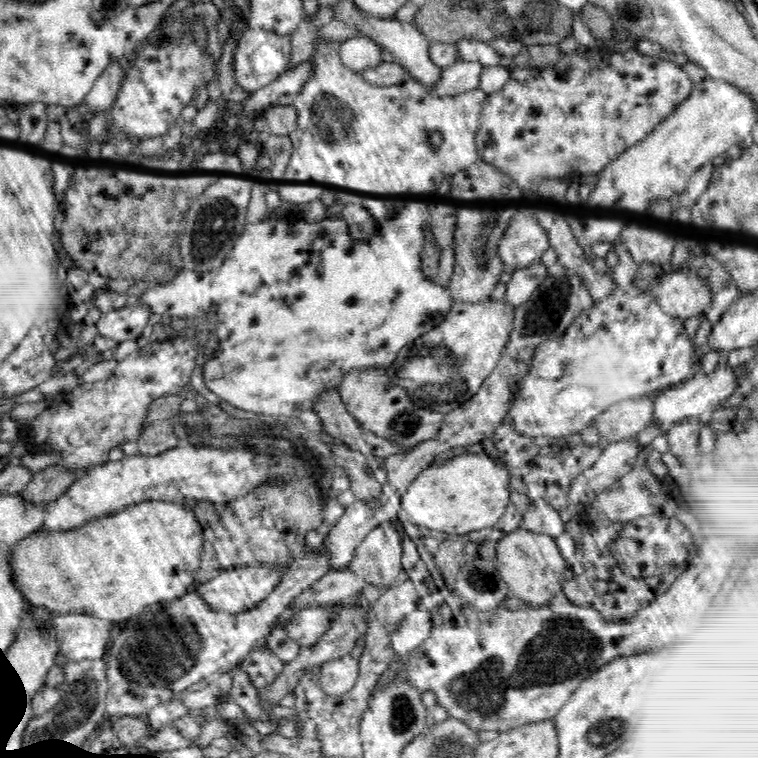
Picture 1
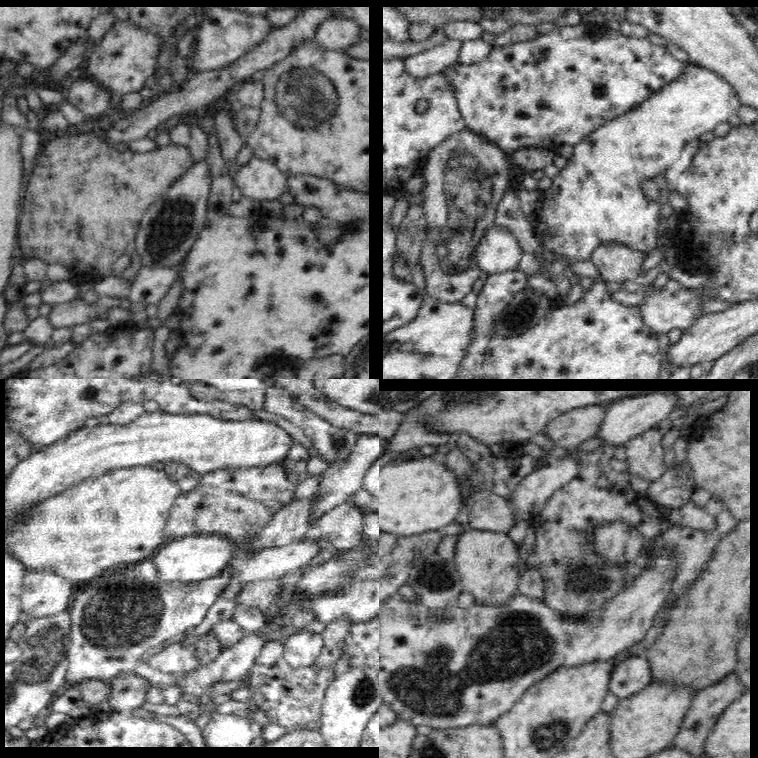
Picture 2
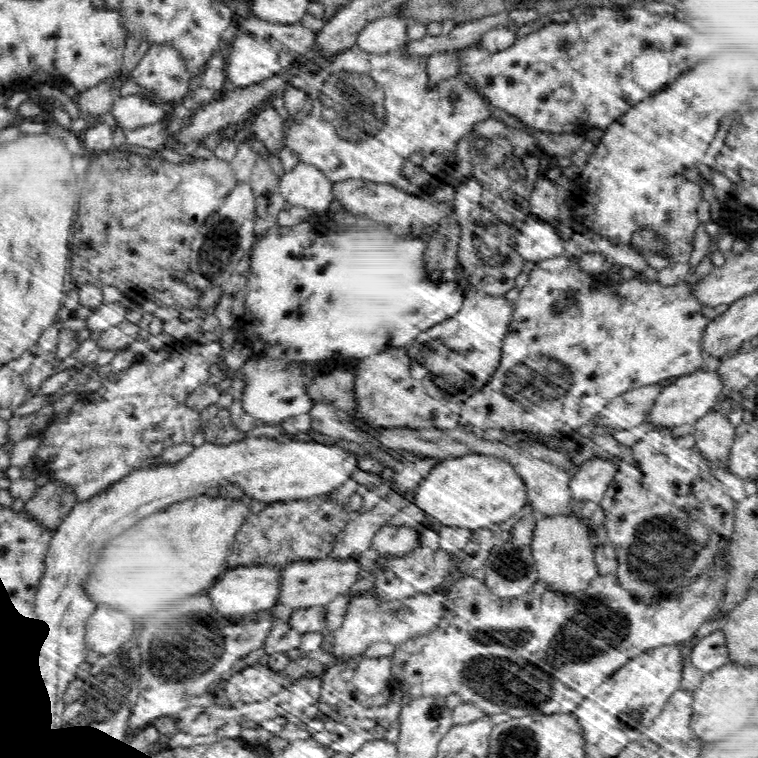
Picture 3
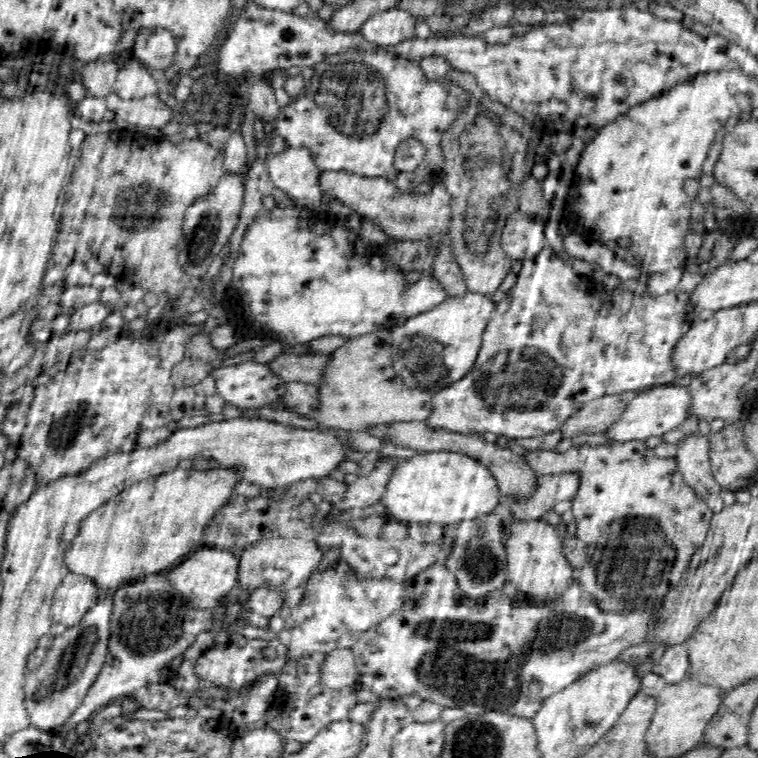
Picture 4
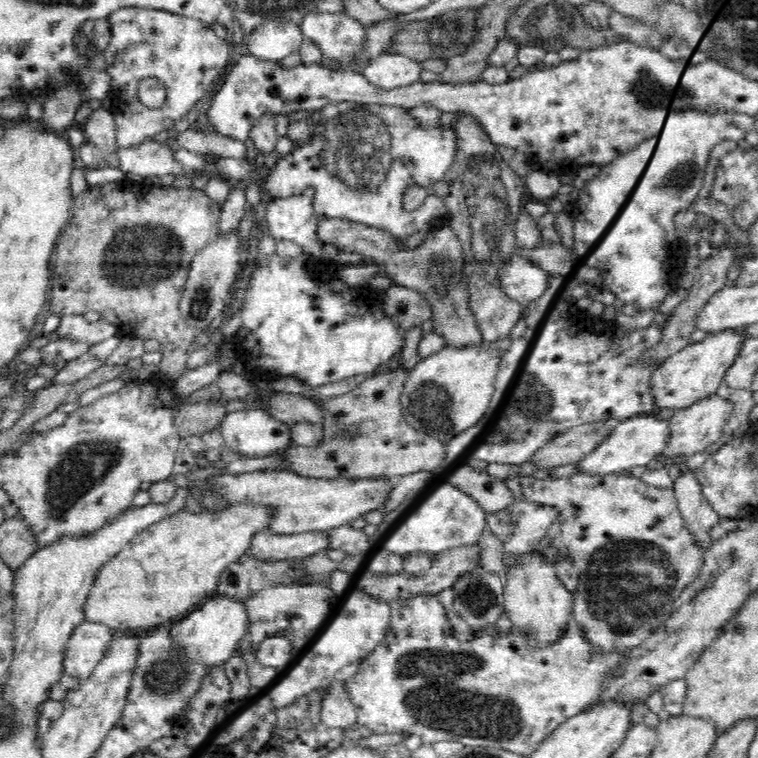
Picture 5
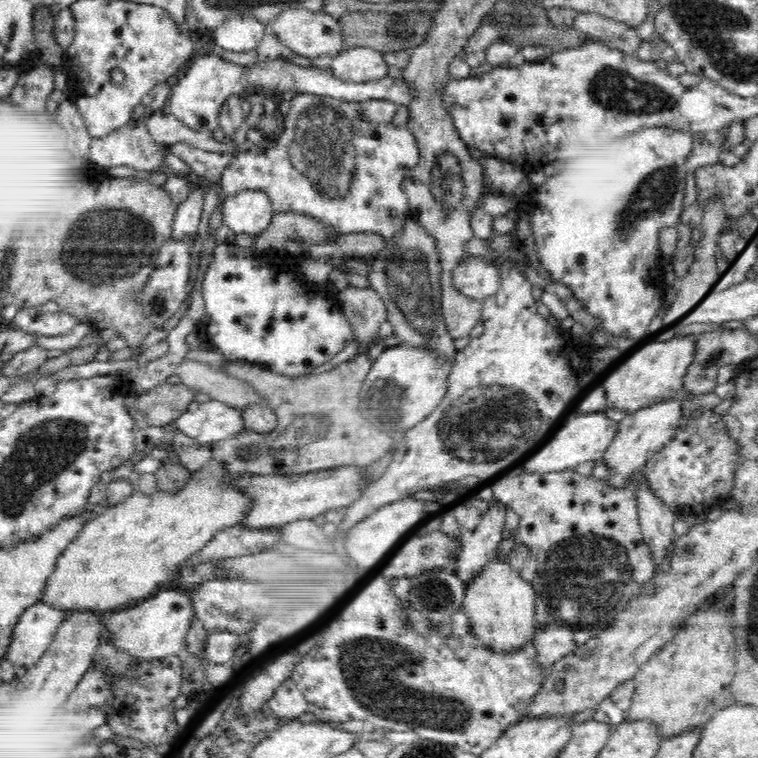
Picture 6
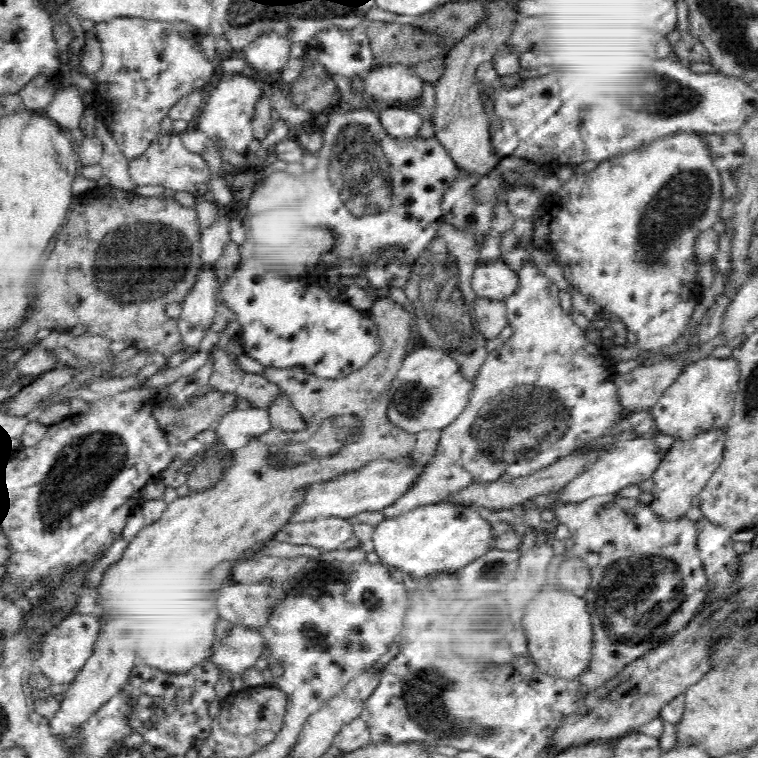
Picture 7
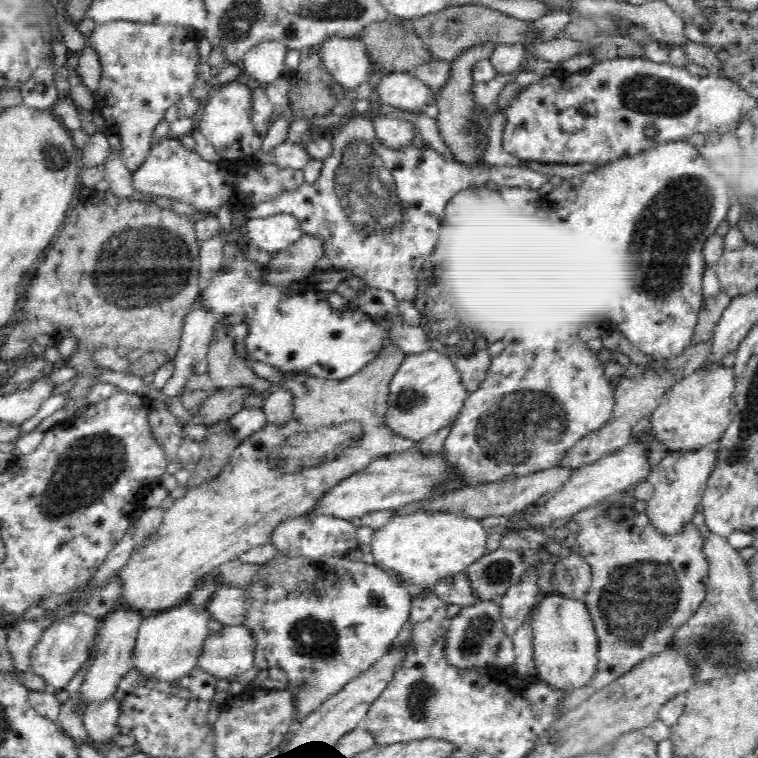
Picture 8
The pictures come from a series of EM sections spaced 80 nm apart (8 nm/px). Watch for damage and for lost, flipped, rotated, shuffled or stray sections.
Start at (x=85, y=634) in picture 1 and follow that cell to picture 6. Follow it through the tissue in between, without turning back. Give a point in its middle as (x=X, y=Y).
(x=32, y=636)

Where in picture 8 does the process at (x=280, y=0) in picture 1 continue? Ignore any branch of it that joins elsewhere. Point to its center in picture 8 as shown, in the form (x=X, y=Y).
(x=265, y=63)

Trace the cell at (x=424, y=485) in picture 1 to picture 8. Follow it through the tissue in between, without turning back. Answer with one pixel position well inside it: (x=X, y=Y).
(x=427, y=549)

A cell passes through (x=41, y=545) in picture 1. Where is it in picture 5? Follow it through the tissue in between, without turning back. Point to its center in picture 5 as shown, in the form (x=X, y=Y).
(x=168, y=570)

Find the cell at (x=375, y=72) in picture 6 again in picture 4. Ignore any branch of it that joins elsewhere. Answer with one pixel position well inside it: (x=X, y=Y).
(x=391, y=28)

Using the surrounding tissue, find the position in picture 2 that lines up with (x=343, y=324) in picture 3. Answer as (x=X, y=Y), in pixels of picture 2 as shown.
(x=284, y=324)

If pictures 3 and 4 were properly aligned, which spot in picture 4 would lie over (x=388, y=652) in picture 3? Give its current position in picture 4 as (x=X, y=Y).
(x=353, y=638)

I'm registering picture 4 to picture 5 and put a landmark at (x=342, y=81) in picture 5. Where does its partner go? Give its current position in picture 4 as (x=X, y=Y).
(x=344, y=40)

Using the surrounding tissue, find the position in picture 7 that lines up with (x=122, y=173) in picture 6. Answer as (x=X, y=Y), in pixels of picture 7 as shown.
(x=154, y=185)

